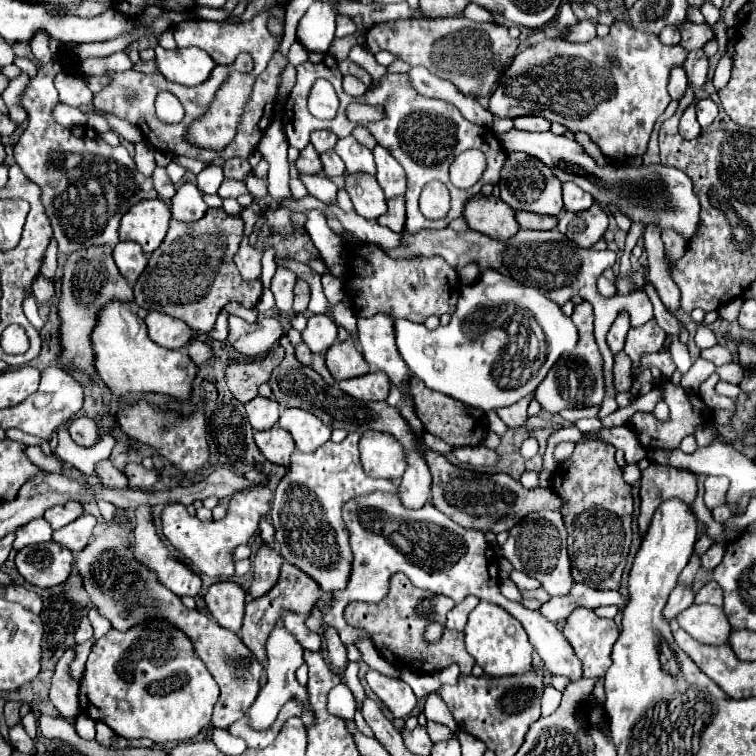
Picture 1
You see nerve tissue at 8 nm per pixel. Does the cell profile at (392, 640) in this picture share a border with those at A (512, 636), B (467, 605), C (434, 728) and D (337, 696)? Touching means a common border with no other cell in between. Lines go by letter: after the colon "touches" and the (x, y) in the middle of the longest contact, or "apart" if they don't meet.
A: touches (466, 649)
B: touches (453, 630)
C: apart
D: apart

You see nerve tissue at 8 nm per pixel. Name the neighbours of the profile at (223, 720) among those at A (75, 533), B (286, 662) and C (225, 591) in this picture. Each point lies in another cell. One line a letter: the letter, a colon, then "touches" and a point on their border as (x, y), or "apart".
A: touches (86, 544)
B: touches (254, 700)
C: touches (220, 624)

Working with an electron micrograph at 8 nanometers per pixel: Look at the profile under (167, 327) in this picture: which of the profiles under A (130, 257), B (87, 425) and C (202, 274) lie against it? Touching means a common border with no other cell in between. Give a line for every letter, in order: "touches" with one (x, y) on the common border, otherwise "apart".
A: apart
B: apart
C: touches (178, 319)

